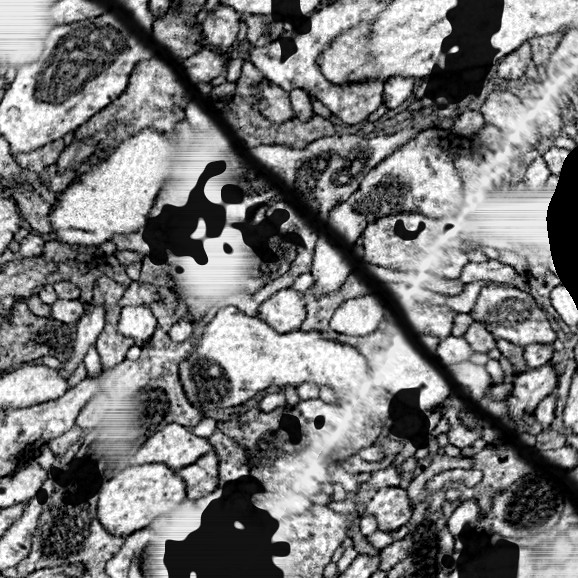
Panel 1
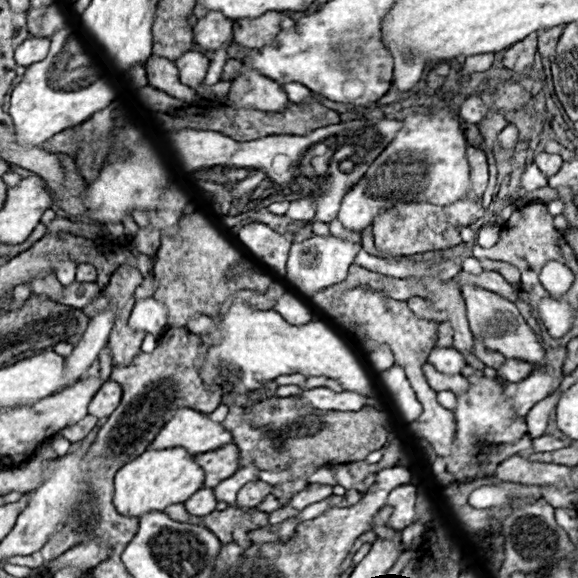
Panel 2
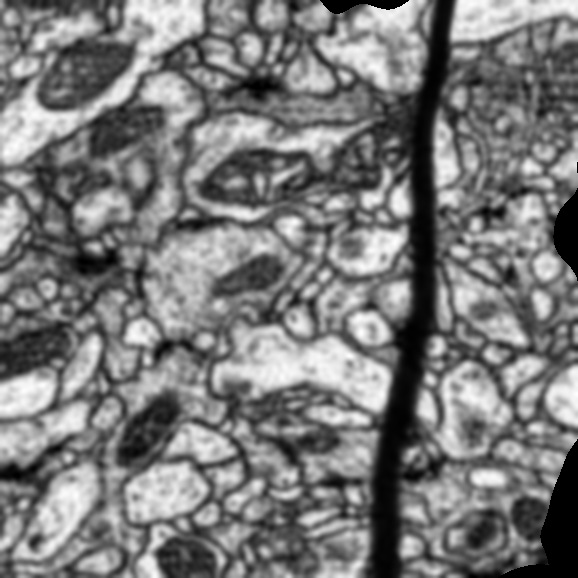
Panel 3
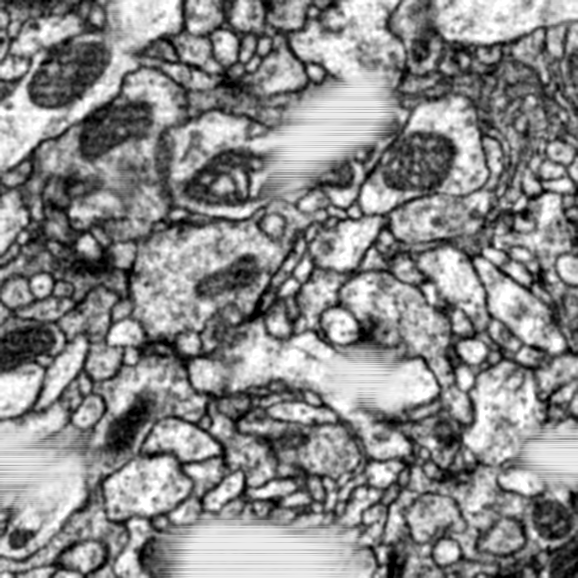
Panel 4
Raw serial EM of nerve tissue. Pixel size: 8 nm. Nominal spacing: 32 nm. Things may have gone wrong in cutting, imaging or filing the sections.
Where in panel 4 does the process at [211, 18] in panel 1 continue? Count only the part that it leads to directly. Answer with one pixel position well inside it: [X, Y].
[248, 15]

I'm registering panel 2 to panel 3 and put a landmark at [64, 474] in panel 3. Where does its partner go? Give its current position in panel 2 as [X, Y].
[57, 463]

